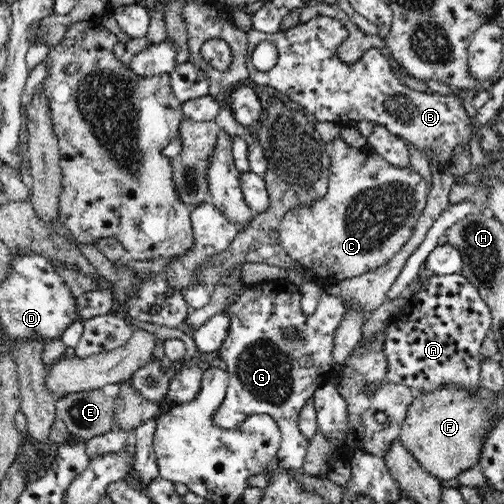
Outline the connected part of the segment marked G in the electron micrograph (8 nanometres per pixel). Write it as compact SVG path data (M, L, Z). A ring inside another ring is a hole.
M284 279L263 281L248 286L236 296L237 300L224 314L230 315L229 334L220 346L220 358L226 364L229 378L223 388L223 401L211 421L218 428L236 428L243 420L254 414L272 416L280 427L281 444L276 454L278 466L287 470L300 470L307 455L308 439L298 428L299 414L310 396L321 387L328 374L332 374L332 352L334 336L340 327L342 313L349 310L346 302L340 298L325 294L319 302L317 310L312 315L304 315L301 308L301 296L293 289L290 282ZM291 331L298 331L298 338L291 340L287 336Z

